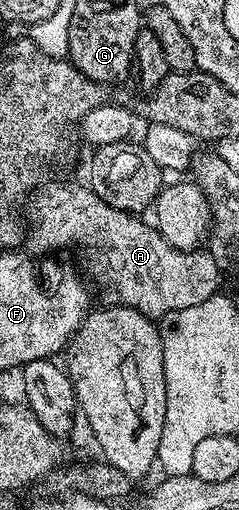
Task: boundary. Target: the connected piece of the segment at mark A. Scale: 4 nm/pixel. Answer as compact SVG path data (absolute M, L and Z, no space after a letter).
M44 182L39 185L31 193L30 203L26 208L26 220L30 225L30 231L26 236L27 247L32 247L33 253L36 252L52 252L55 248L89 248L94 255L89 258L88 264L92 267L92 276L113 296L113 301L119 302L125 308L133 308L138 310L143 314L143 316L149 318L163 318L170 312L177 312L178 310L186 310L186 306L202 306L202 302L207 300L212 300L215 297L215 292L220 288L220 272L222 272L221 265L214 262L214 258L207 250L193 250L190 252L183 252L181 248L175 248L170 246L170 242L166 242L166 238L162 238L162 234L157 232L155 227L151 223L143 224L141 217L139 215L133 214L131 212L123 212L117 208L112 208L106 202L102 202L102 198L98 198L92 193L89 188L84 187L83 183L75 182L76 184L48 184L49 182Z

